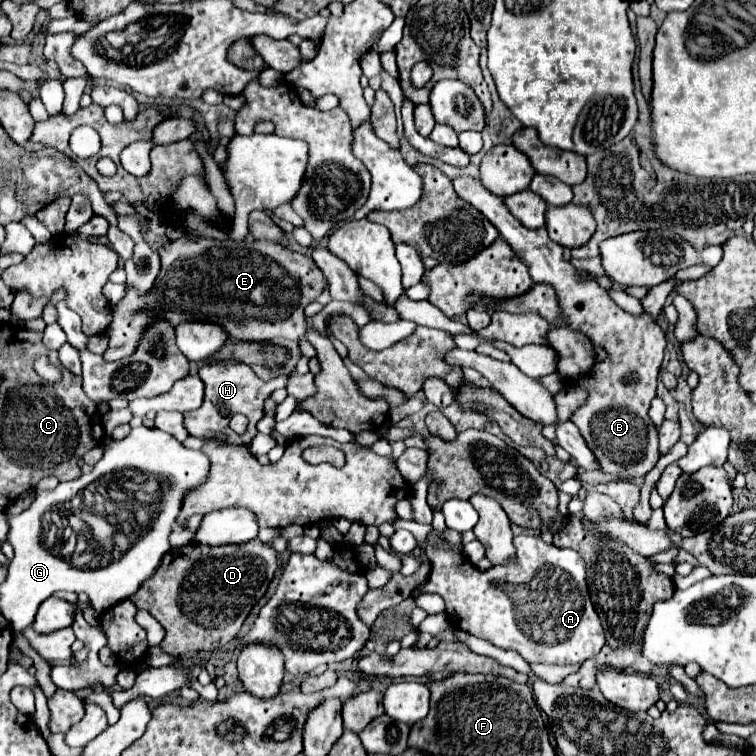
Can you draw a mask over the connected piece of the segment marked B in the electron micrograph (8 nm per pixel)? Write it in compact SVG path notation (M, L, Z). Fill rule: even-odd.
M460 175L452 179L452 183L458 197L472 203L482 215L486 215L488 221L506 239L506 243L514 249L514 253L522 257L524 263L528 263L532 281L548 283L554 287L560 303L560 313L564 317L562 319L564 327L580 331L590 339L596 361L586 373L568 379L566 385L584 387L588 391L588 399L572 413L570 421L580 429L594 457L598 457L598 471L616 477L614 481L634 481L644 477L660 457L658 429L650 421L648 409L650 409L650 401L656 397L658 373L666 349L664 331L656 325L650 313L642 313L634 317L624 309L620 309L610 299L608 291L602 289L596 281L588 279L586 283L580 283L574 265L564 259L564 247L554 243L544 227L540 229L524 227L506 209L502 197L490 193L480 179L470 175ZM630 371L638 373L640 379L638 383L624 381L624 377Z

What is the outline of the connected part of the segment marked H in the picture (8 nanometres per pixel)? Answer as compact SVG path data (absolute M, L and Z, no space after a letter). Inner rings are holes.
M214 363L214 365L204 365L200 369L200 379L206 385L206 395L204 395L204 403L190 413L184 413L184 427L192 437L206 437L206 439L224 439L232 445L250 445L252 439L256 437L256 423L262 419L264 411L264 399L268 395L272 395L276 389L286 387L288 375L270 379L270 381L260 381L254 371L244 365L244 363ZM230 411L236 413L244 413L248 417L248 431L244 435L236 435L228 423L230 423Z

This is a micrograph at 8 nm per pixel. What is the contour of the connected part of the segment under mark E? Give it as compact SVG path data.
M192 237L192 247L158 249L158 255L162 269L154 287L144 295L140 295L136 289L126 289L126 295L112 307L114 321L106 331L110 337L110 345L104 353L106 361L116 361L134 353L142 333L154 323L154 317L166 317L174 327L184 321L212 321L214 325L222 325L230 337L240 341L272 341L278 337L300 341L306 333L304 307L316 301L326 289L326 277L310 257L274 241L248 243L234 239L216 241Z

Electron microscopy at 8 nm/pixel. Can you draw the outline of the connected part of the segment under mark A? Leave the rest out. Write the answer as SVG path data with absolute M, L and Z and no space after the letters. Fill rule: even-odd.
M398 521L396 529L408 529L420 547L424 547L432 571L428 581L416 593L438 593L446 601L446 615L450 623L470 635L488 639L490 643L518 651L528 663L550 663L550 665L574 665L584 663L586 659L600 653L604 647L604 629L598 613L592 607L588 589L586 589L586 563L574 549L562 549L556 545L544 543L540 537L516 535L514 547L522 547L522 563L508 567L492 567L488 571L478 571L462 555L462 535L456 531L444 531L444 547L428 543L432 525L422 525L416 521Z

